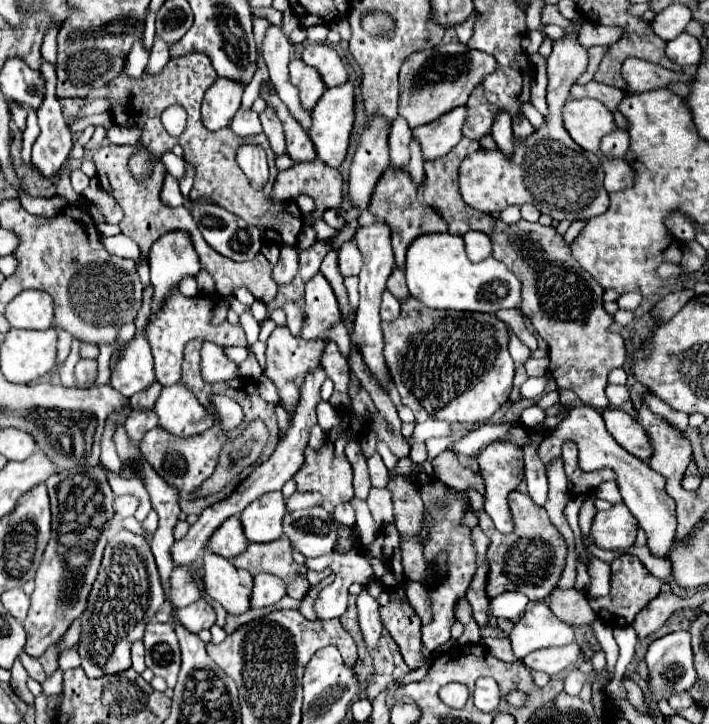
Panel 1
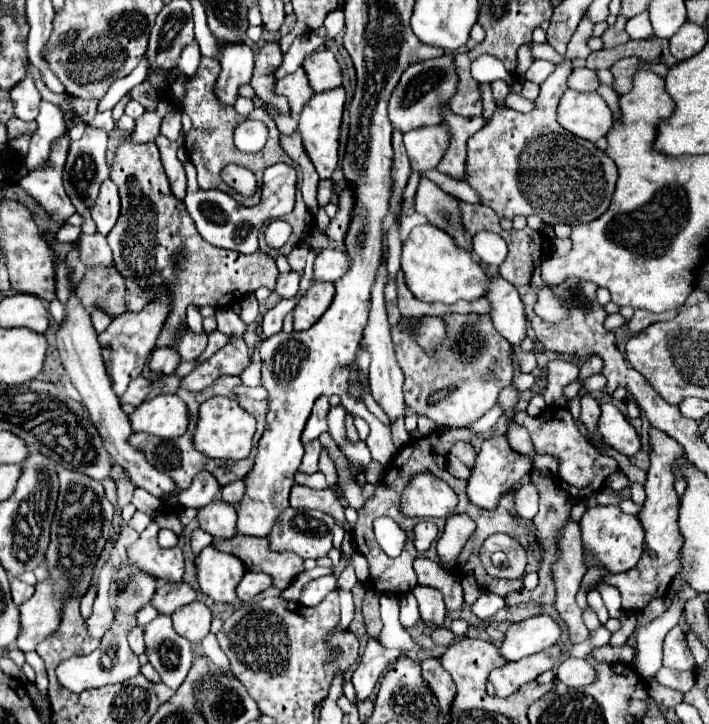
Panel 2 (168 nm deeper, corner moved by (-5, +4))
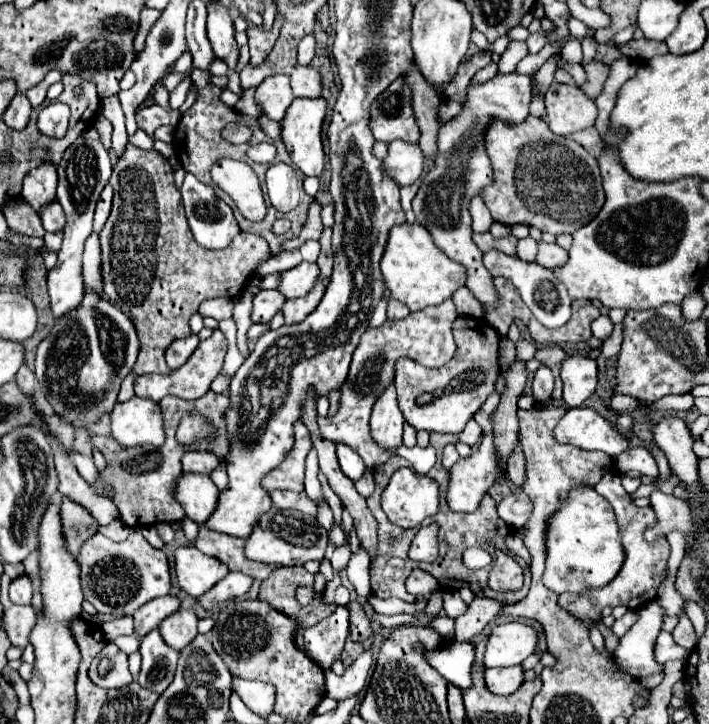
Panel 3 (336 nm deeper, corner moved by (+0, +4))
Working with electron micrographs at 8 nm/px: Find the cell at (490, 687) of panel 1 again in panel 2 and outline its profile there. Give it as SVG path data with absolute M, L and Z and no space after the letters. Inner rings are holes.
M548 647L540 653L534 653L530 657L524 657L520 661L508 663L504 667L498 667L490 673L486 693L492 697L508 697L512 695L520 685L534 681L540 673L550 671L554 665L560 663L560 647Z

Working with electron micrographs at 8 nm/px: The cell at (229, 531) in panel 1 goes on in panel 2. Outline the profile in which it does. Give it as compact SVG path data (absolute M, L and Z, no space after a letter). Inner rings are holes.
M212 501L198 511L200 529L210 533L214 541L224 541L236 535L236 509L222 501Z

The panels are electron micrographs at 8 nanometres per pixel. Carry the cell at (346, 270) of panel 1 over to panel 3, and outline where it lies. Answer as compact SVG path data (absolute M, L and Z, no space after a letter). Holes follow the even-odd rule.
M303 261L297 267L281 273L277 291L281 291L285 299L297 299L297 297L303 297L305 293L309 293L309 289L313 289L313 281L317 281L317 279L319 279L317 263Z

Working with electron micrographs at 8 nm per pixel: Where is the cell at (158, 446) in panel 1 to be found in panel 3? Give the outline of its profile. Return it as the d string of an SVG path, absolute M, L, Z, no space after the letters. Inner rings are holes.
M207 391L197 401L185 401L179 397L165 397L159 403L159 407L163 413L163 427L165 427L165 443L161 447L153 447L153 445L121 447L109 435L91 435L89 437L89 443L93 447L97 447L107 461L107 467L103 471L99 471L99 479L97 479L97 483L91 485L91 489L101 497L109 497L117 505L119 517L127 527L135 527L135 525L147 527L147 525L155 525L161 521L171 523L171 521L179 521L181 517L185 517L181 505L173 497L173 481L181 473L181 455L187 451L187 447L181 445L176 439L176 431L183 415L198 412L204 415L216 428L215 438L196 442L195 450L211 450L220 459L227 458L229 435L224 415L225 409L229 409L229 399L225 395L215 395L213 391ZM107 487L115 489L115 493L107 495Z

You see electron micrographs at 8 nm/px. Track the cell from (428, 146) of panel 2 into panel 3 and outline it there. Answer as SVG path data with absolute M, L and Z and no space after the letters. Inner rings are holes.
M405 141L389 143L383 169L399 187L413 185L423 173L423 153L419 145L405 145Z

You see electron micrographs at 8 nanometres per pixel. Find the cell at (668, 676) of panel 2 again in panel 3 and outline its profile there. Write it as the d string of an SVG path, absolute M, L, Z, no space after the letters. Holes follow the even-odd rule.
M657 599L649 601L645 607L639 609L639 619L625 633L625 637L621 637L619 645L611 653L613 663L621 673L627 673L635 679L643 679L663 671L663 667L657 665L653 657L653 645L661 633L663 619L665 609L659 605Z

